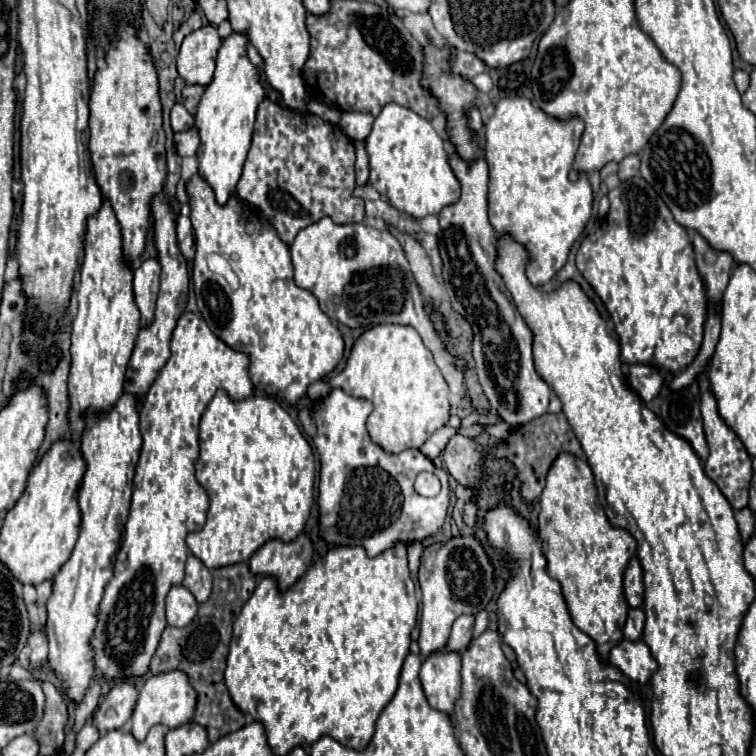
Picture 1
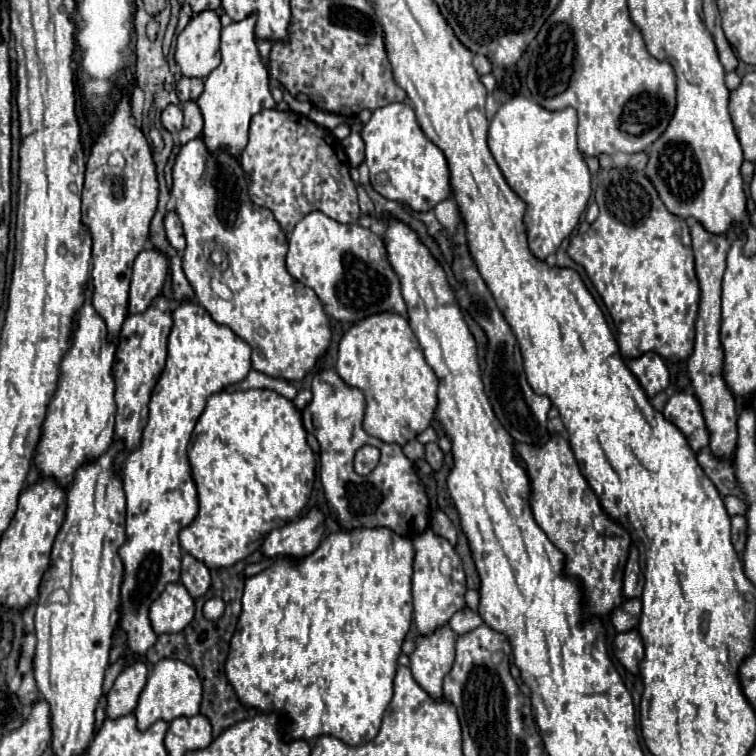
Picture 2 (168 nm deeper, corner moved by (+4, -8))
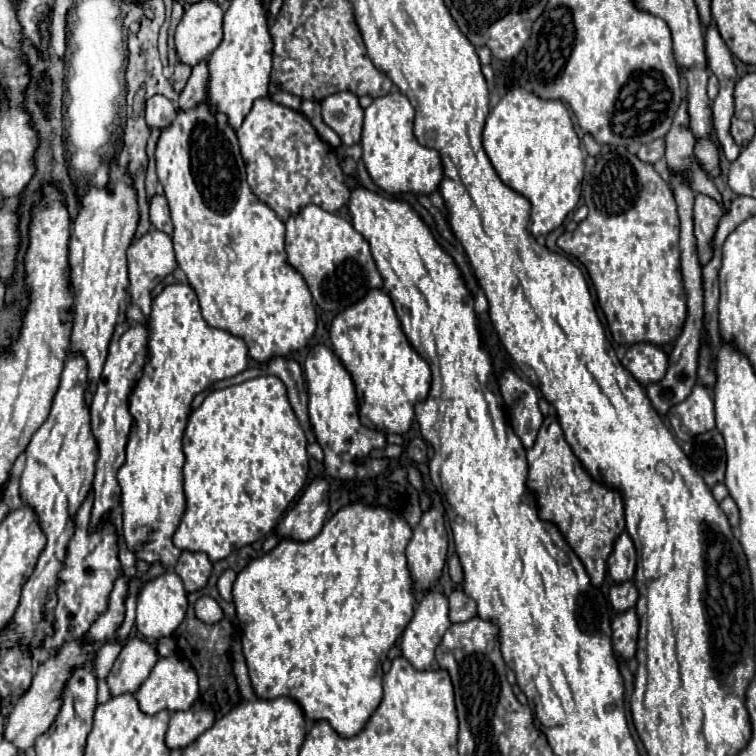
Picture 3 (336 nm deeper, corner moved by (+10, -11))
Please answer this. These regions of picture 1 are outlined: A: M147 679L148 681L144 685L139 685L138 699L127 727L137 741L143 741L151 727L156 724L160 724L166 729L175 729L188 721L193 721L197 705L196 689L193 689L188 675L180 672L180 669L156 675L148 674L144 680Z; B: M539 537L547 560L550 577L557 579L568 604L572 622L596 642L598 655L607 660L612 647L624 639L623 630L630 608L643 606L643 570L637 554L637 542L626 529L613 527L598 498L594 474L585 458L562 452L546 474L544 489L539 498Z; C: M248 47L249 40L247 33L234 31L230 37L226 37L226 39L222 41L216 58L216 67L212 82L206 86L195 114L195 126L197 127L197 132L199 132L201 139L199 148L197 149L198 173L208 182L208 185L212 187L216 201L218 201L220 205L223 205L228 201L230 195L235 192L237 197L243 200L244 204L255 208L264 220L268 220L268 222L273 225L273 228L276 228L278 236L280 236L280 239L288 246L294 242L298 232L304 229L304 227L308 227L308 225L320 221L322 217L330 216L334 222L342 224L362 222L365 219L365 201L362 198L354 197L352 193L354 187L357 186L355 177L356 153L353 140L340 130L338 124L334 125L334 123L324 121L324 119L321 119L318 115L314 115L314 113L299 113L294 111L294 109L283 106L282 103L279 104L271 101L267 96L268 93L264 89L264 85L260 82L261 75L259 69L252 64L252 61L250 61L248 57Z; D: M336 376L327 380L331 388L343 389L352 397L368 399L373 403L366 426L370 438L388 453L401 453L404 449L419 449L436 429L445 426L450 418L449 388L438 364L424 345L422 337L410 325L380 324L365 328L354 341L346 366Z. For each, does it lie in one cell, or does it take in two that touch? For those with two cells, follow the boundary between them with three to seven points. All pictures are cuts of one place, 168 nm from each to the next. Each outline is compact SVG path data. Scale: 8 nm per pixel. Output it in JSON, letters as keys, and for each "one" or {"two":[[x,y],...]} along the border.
{"A":"one","B":{"two":[[635,555],[629,559],[622,577],[623,593],[630,607]]},"C":{"two":[[266,95],[259,102],[255,112],[250,146],[239,179],[235,185],[235,191]]},"D":"one"}

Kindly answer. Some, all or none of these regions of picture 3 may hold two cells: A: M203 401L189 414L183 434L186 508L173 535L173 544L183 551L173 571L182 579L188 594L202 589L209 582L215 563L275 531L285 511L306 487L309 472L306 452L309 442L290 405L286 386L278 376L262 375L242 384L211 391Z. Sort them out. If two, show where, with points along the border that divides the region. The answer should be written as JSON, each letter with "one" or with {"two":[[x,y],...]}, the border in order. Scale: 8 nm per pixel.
{"A":{"two":[[183,551],[203,551],[214,563]]}}

